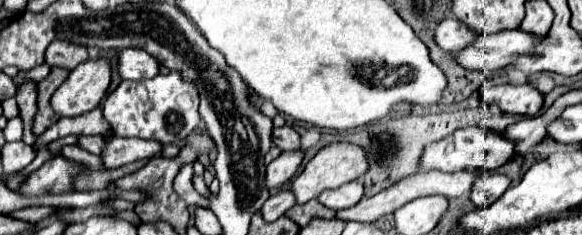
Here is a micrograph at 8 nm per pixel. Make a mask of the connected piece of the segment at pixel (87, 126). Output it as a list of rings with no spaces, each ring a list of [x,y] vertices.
[[[94,109],[90,113],[78,115],[78,117],[62,117],[56,125],[52,125],[42,137],[36,137],[36,147],[40,145],[48,145],[52,141],[58,141],[66,135],[100,135],[100,137],[108,137],[114,135],[110,123],[104,119],[102,109]]]

